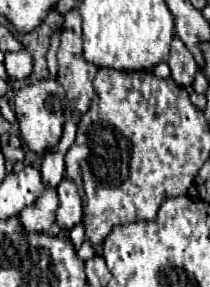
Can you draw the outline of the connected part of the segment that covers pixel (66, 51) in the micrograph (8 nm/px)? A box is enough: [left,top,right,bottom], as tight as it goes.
[58,30,98,114]

